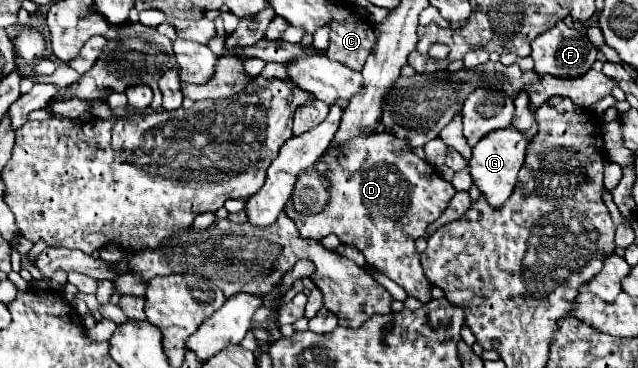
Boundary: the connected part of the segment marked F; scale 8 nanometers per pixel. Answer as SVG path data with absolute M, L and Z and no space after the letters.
M558 22L554 28L550 28L548 32L540 34L534 42L532 42L532 58L536 62L534 72L538 76L558 76L558 78L576 78L582 76L584 72L590 70L592 62L596 60L596 48L588 42L586 36L582 36L578 30L568 28L564 22Z

